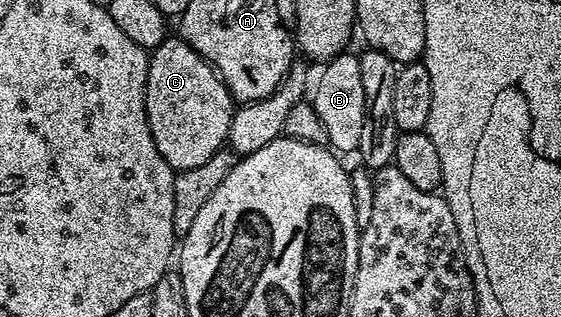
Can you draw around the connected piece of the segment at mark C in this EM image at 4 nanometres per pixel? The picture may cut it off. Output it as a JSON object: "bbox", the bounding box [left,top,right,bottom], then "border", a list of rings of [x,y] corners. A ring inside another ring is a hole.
{"bbox":[145,36,234,170],"border":[[[170,36],[158,49],[149,53],[145,110],[155,147],[159,147],[159,155],[167,159],[173,170],[200,167],[207,163],[207,159],[211,159],[211,155],[226,148],[234,108],[234,99],[229,94],[229,88],[221,82],[220,75],[186,41],[182,41],[180,36]]]}

